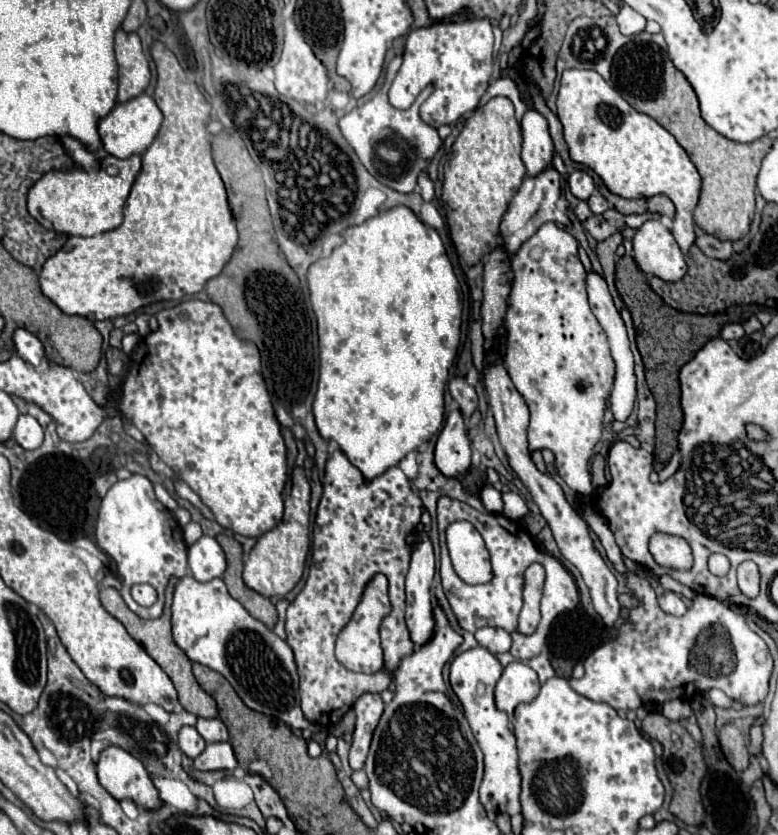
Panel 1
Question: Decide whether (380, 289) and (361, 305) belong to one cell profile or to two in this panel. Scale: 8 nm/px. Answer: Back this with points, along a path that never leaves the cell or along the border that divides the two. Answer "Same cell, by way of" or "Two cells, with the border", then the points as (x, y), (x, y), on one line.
Same cell, by way of (352, 295)

